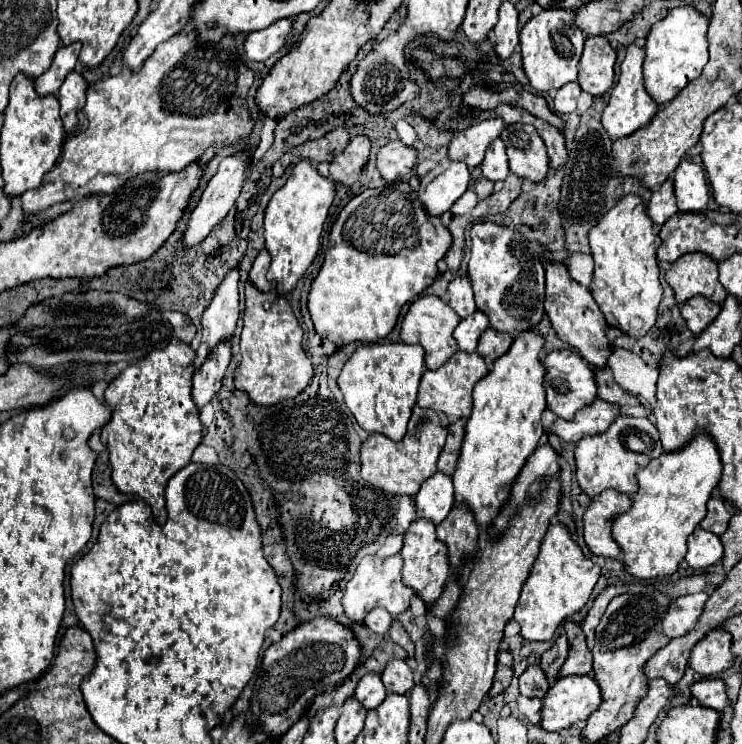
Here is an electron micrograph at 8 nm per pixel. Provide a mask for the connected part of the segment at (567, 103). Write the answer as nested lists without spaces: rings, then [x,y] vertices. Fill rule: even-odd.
[[[572,82],[572,84],[566,84],[562,86],[556,96],[554,96],[554,112],[558,114],[568,114],[568,112],[574,112],[576,110],[576,100],[580,96],[580,86],[578,82]]]

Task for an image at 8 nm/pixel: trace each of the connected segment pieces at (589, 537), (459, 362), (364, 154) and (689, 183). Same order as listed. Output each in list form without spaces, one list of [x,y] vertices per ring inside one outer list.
[[[604,490],[594,496],[584,512],[584,542],[594,556],[616,558],[620,548],[610,534],[612,520],[628,510],[630,498],[616,490]]]
[[[456,352],[456,354],[452,354],[452,358],[442,368],[424,372],[424,376],[420,380],[416,404],[420,408],[444,412],[448,418],[468,418],[468,414],[472,410],[472,388],[486,374],[488,374],[488,368],[486,368],[484,358],[480,358],[480,354]]]
[[[354,136],[348,142],[348,146],[332,158],[330,178],[336,184],[352,186],[358,180],[366,160],[368,160],[368,152],[370,152],[370,140],[366,136]]]
[[[682,160],[674,174],[674,194],[680,212],[702,212],[710,200],[704,170],[690,160]]]

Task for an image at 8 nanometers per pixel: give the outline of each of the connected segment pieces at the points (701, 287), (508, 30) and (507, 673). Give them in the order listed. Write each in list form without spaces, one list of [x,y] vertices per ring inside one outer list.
[[[700,252],[680,256],[670,270],[664,274],[664,280],[674,290],[676,302],[686,302],[692,296],[704,296],[712,302],[724,302],[726,294],[716,278],[716,262]]]
[[[504,2],[500,6],[500,18],[494,26],[494,54],[506,60],[518,48],[518,12],[514,4]]]
[[[500,652],[498,654],[498,666],[496,666],[494,684],[492,684],[490,692],[488,692],[488,696],[500,694],[504,688],[508,688],[510,682],[512,682],[512,656],[508,652]]]

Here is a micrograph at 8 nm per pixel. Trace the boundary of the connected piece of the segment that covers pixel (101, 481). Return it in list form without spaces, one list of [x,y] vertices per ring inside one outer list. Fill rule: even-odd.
[[[96,432],[90,436],[88,446],[98,454],[98,460],[96,460],[96,466],[94,466],[94,478],[92,478],[92,486],[94,486],[96,498],[108,500],[108,502],[112,502],[116,506],[126,504],[128,502],[128,496],[122,494],[122,492],[118,492],[118,488],[110,480],[110,470],[112,468],[110,468],[110,460],[108,460],[108,450],[100,442],[100,436]]]

